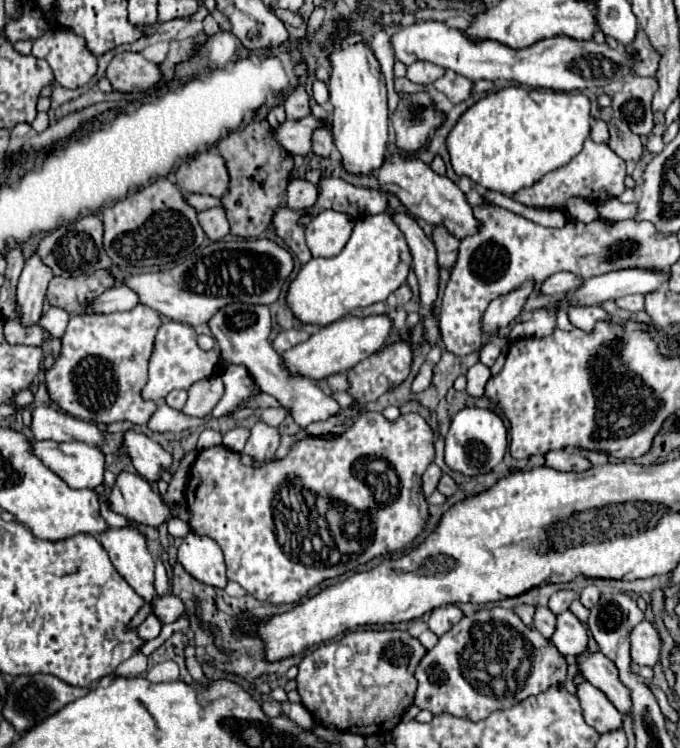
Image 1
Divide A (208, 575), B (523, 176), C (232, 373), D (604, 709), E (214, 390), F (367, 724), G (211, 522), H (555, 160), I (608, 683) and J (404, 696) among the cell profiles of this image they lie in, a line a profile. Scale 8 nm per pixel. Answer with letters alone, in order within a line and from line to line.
A
B H
C
D
E
F J
G
I

